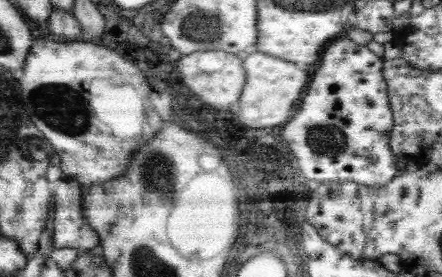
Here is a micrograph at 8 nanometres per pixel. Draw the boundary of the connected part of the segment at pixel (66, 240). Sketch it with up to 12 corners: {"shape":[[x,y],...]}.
{"shape":[[50,166],[54,197],[53,245],[90,251],[102,236],[83,214],[83,185]]}

